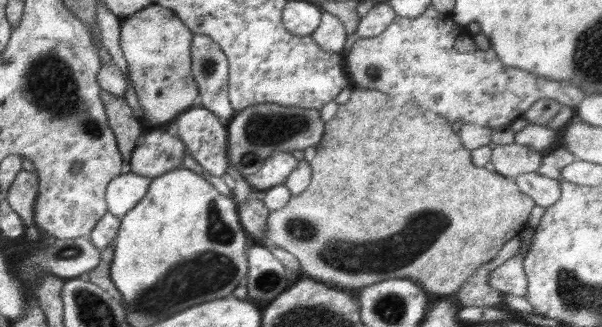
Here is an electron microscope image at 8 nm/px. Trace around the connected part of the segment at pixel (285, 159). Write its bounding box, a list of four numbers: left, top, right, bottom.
[243,151,298,191]

